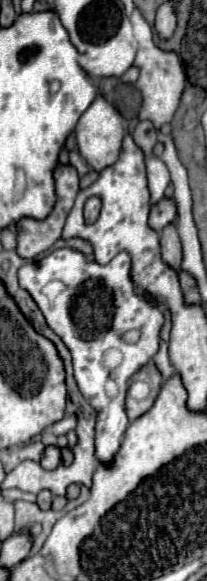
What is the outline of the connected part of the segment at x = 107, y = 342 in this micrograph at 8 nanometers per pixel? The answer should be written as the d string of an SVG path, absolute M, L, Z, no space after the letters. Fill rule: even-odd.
M59 248L51 254L27 262L19 268L19 284L31 294L43 312L49 328L63 340L69 348L75 368L75 380L83 396L99 412L97 434L95 434L95 456L99 464L111 466L123 434L129 426L125 414L125 394L127 380L133 372L145 366L159 350L159 332L163 326L163 312L142 295L135 294L135 285L129 278L131 258L127 252L119 252L109 264L101 266L97 262L87 262L87 258L71 248ZM49 280L63 280L67 284L65 292L59 294L53 308L49 308L47 298L41 294L41 288ZM137 328L141 332L135 346L127 346L119 334ZM109 384L113 388L109 388Z

